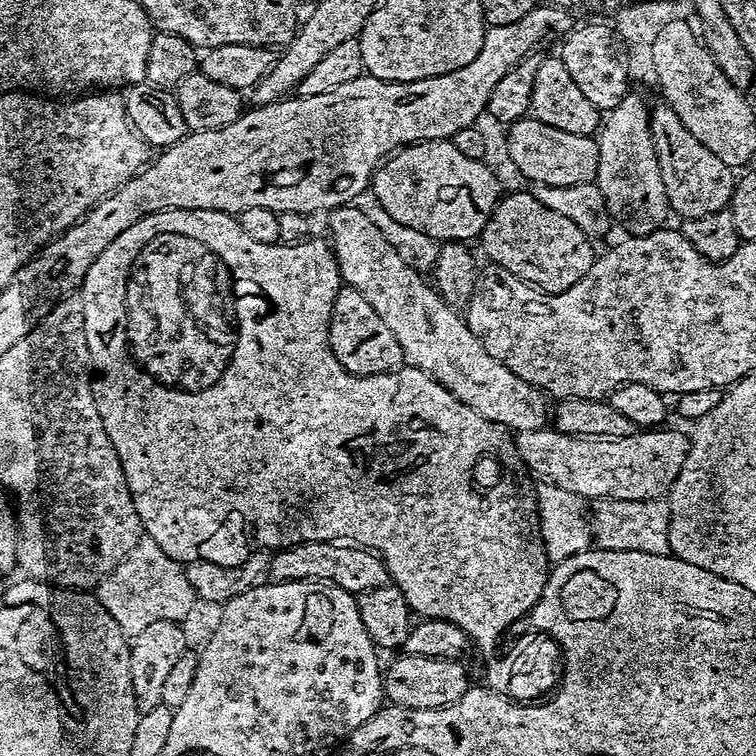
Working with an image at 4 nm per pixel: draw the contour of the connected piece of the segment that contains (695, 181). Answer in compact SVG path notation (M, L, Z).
M657 104L656 109L651 109L650 123L669 209L684 220L725 211L732 203L732 192L736 188L734 169L722 162L718 154L710 154L710 150L706 150L706 146L702 146L686 126L682 126L678 114L674 114L669 104Z

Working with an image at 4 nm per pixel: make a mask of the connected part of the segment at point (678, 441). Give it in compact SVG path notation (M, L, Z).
M545 426L538 430L515 433L516 449L522 462L533 477L554 484L565 494L589 496L596 500L605 496L608 502L618 500L659 500L669 495L672 483L678 478L682 464L688 457L690 440L687 435L675 432L669 426L659 430L640 430L635 436L622 438L597 438L595 436L567 436L556 431L555 427Z

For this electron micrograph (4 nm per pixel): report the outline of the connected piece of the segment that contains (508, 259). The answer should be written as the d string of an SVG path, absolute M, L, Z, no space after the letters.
M528 190L501 195L480 232L478 244L484 247L491 263L510 270L510 274L543 292L570 290L590 270L598 255L597 249L592 249L593 241L570 218L562 218L562 214L542 206Z

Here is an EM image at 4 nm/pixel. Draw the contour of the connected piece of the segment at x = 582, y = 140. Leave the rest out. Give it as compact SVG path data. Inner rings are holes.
M535 118L515 120L507 125L508 156L512 164L532 184L578 186L591 184L598 174L599 143L593 137L569 134Z

